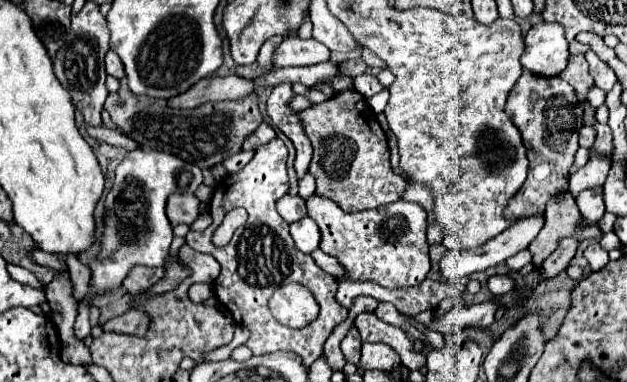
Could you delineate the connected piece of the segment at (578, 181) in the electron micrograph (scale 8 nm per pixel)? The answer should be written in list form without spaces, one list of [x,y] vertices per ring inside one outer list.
[[[595,152],[587,166],[583,166],[579,172],[571,176],[571,194],[577,196],[585,188],[597,188],[605,182],[611,168],[611,158],[607,154]]]

